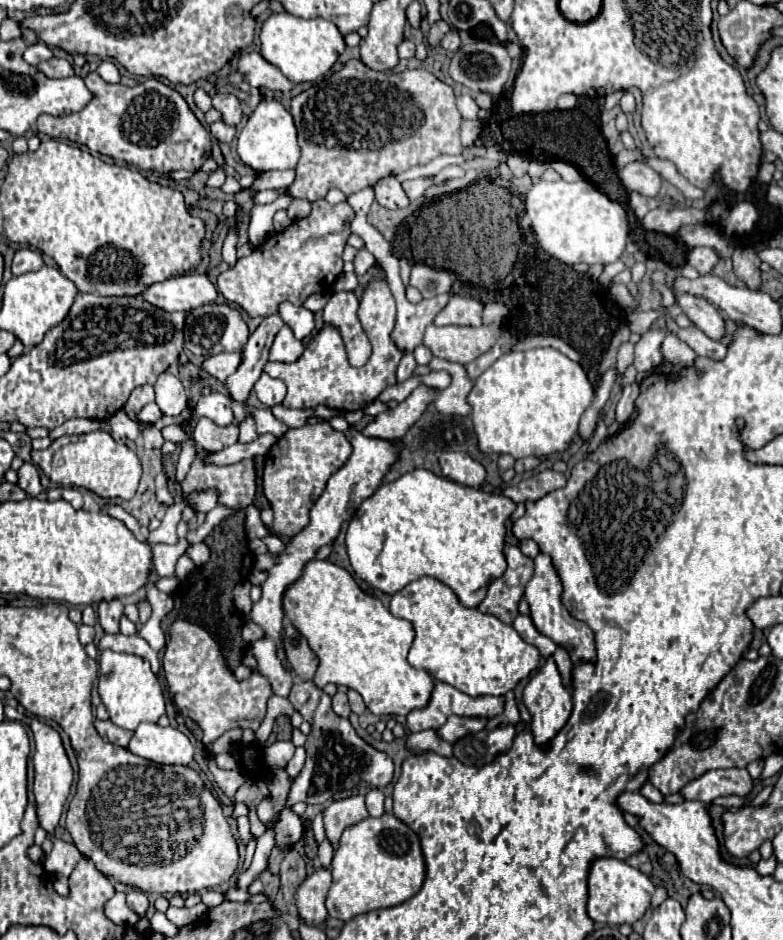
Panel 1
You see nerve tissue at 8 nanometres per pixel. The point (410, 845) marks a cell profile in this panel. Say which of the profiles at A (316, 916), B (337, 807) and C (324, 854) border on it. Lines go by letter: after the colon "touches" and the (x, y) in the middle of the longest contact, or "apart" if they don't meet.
A: touches (328, 891)
B: touches (348, 827)
C: touches (332, 857)

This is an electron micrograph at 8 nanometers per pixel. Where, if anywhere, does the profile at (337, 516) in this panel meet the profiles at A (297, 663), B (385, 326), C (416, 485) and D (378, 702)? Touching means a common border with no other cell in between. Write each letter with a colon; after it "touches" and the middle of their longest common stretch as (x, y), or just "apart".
A: touches (282, 631)
B: touches (354, 410)
C: touches (363, 501)
D: touches (289, 585)

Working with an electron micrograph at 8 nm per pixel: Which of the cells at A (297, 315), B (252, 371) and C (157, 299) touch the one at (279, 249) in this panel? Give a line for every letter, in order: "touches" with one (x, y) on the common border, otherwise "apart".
A: touches (289, 303)
B: touches (270, 315)
C: touches (217, 290)

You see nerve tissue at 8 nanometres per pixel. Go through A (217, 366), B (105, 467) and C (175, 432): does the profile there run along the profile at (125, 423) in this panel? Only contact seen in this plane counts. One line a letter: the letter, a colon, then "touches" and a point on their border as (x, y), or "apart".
A: apart
B: touches (113, 437)
C: apart

